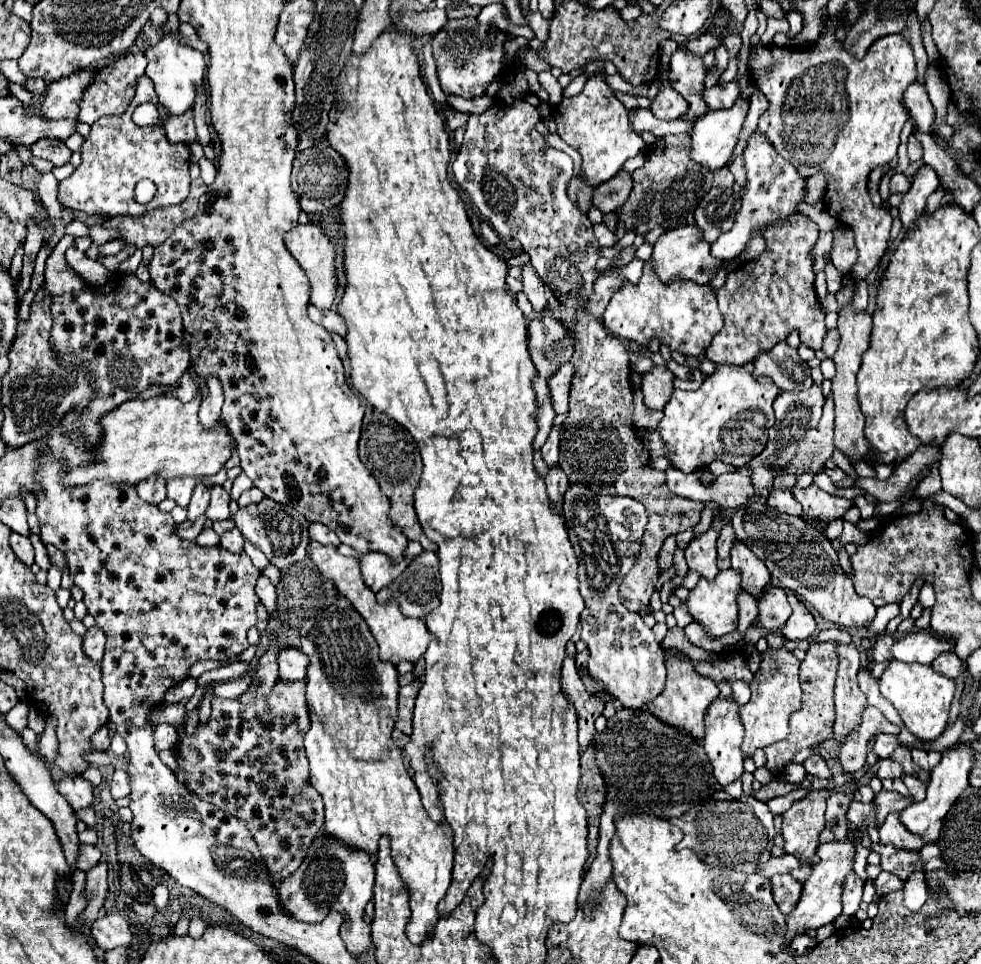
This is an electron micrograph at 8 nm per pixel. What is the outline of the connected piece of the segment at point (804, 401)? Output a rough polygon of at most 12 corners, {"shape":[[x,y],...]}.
{"shape":[[820,385],[780,393],[766,449],[750,461],[756,489],[772,489],[802,435],[818,425]]}

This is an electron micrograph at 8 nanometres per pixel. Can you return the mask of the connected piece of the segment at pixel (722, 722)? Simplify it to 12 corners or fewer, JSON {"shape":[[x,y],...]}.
{"shape":[[732,697],[706,713],[704,749],[716,781],[742,777],[744,727]]}

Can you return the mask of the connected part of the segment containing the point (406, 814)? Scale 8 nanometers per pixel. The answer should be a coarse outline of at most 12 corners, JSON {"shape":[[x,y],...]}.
{"shape":[[344,597],[304,621],[324,835],[390,839],[406,935],[432,937],[452,829],[392,741],[398,671]]}

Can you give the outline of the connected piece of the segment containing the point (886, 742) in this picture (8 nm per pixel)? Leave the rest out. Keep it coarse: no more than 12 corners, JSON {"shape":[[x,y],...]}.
{"shape":[[880,733],[874,745],[878,757],[886,759],[900,747],[896,735]]}

